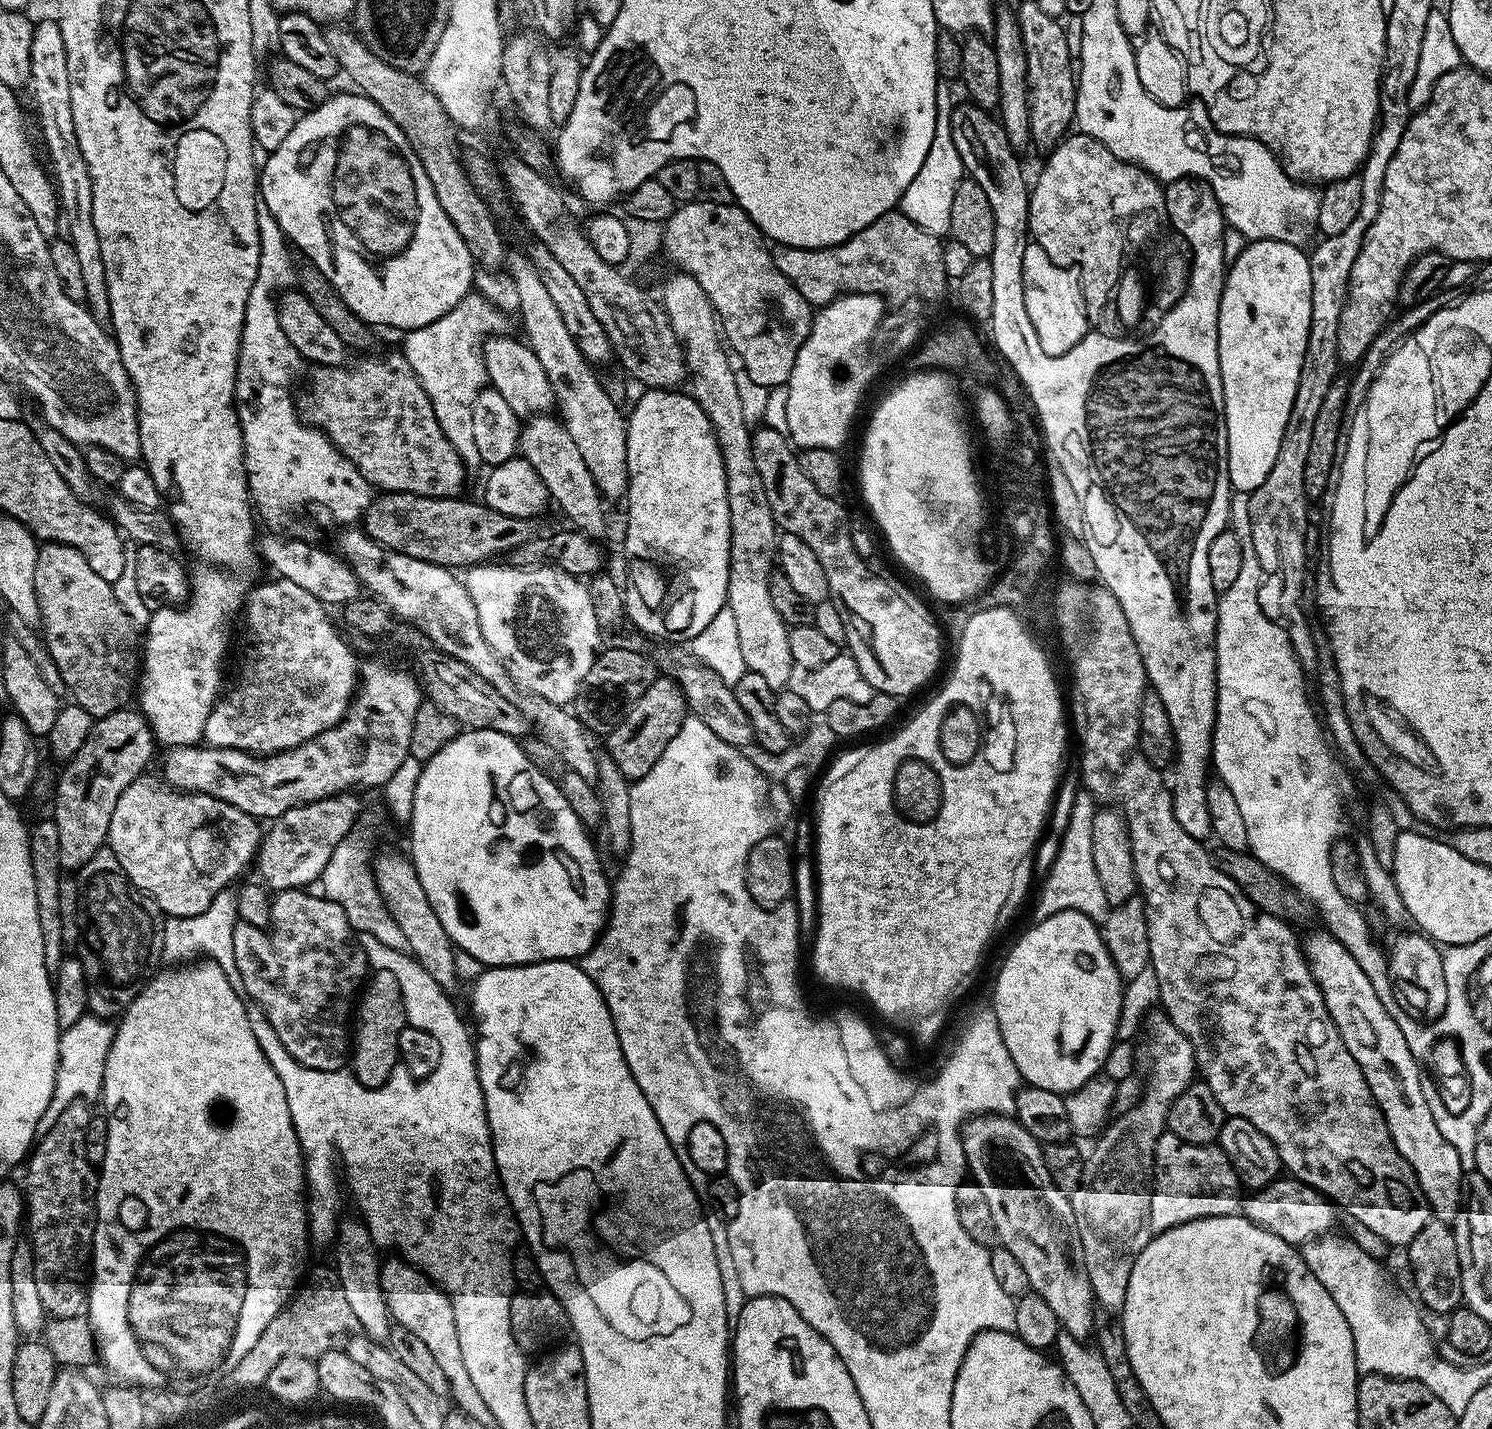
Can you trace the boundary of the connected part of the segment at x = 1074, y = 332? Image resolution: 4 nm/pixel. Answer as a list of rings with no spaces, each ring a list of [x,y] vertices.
[[[1035,242],[1024,245],[1022,258],[1022,274],[1024,275],[1024,313],[1034,326],[1034,334],[1038,334],[1038,342],[1042,350],[1051,356],[1066,354],[1090,331],[1090,317],[1078,280],[1067,272],[1063,263],[1054,261],[1042,246]]]

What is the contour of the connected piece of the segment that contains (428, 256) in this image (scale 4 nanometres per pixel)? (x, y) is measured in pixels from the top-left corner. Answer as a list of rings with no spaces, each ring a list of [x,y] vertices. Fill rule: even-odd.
[[[340,92],[337,96],[336,93],[329,95],[317,108],[305,111],[280,139],[275,150],[267,153],[258,172],[258,196],[269,206],[270,213],[277,220],[277,226],[285,237],[308,255],[305,256],[307,263],[315,266],[330,281],[342,302],[346,302],[346,306],[354,314],[358,314],[358,318],[362,318],[370,326],[381,324],[384,328],[400,328],[399,330],[421,328],[445,316],[454,306],[458,306],[462,297],[469,295],[474,261],[458,230],[454,230],[450,218],[446,218],[426,174],[414,163],[414,153],[402,130],[373,100],[349,92]]]

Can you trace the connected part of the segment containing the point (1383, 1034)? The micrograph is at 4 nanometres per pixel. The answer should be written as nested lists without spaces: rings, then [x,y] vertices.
[[[1319,931],[1303,937],[1302,947],[1310,974],[1326,1002],[1326,1010],[1346,1050],[1350,1050],[1354,1062],[1358,1062],[1370,1086],[1370,1094],[1380,1108],[1388,1137],[1398,1154],[1412,1168],[1431,1215],[1438,1220],[1451,1221],[1462,1204],[1461,1164],[1454,1146],[1442,1136],[1430,1114],[1422,1092],[1422,1074],[1416,1066],[1418,1060],[1407,1045],[1405,1029],[1396,1025],[1390,1008],[1378,998],[1374,986],[1370,986],[1366,970],[1354,962],[1354,954],[1350,954],[1350,950],[1346,950],[1346,946],[1342,946],[1331,932]]]

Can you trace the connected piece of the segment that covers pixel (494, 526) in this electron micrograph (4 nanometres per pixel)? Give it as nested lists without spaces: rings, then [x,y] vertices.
[[[385,492],[377,495],[364,509],[362,528],[370,539],[390,551],[451,570],[479,566],[511,552],[530,539],[529,521],[525,517],[498,514],[483,502],[475,504],[472,500],[456,499],[452,496]]]

